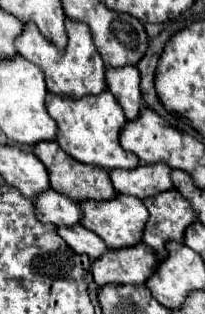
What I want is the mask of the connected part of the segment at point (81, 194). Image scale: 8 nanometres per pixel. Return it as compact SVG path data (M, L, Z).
M44 141L42 145L34 147L36 157L46 165L48 175L50 175L50 187L62 195L66 195L68 199L82 203L86 199L114 199L116 191L114 185L110 181L110 173L106 169L100 167L92 167L92 165L82 165L76 159L72 159L70 155L66 155L60 145L56 141Z

